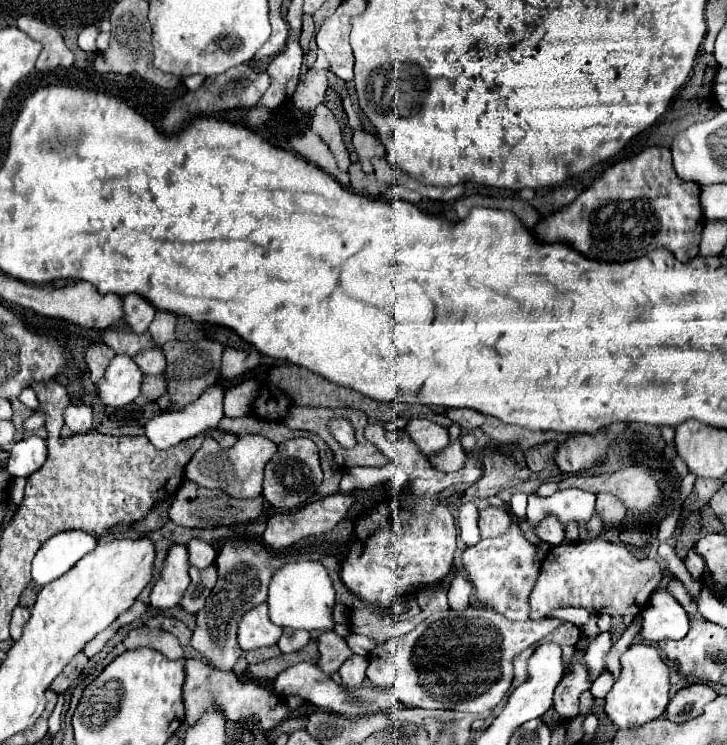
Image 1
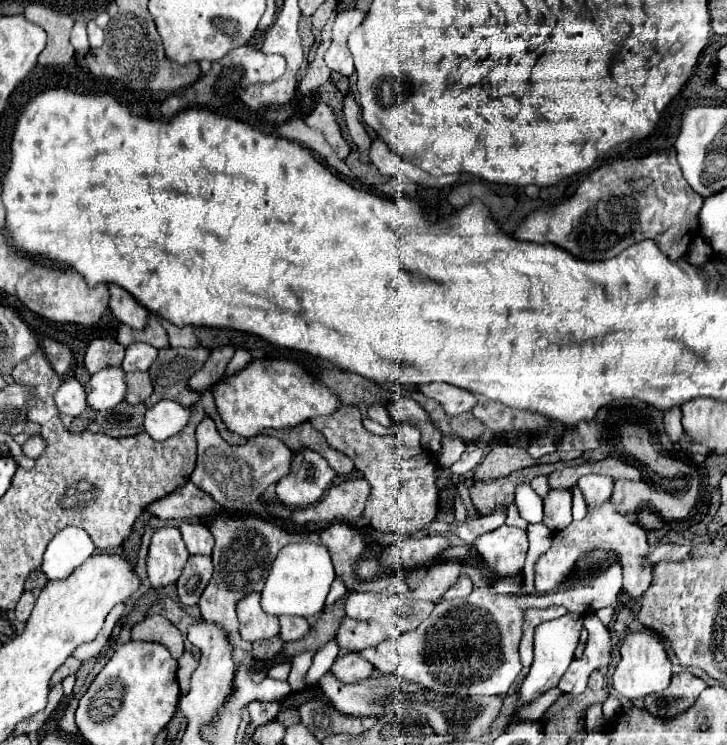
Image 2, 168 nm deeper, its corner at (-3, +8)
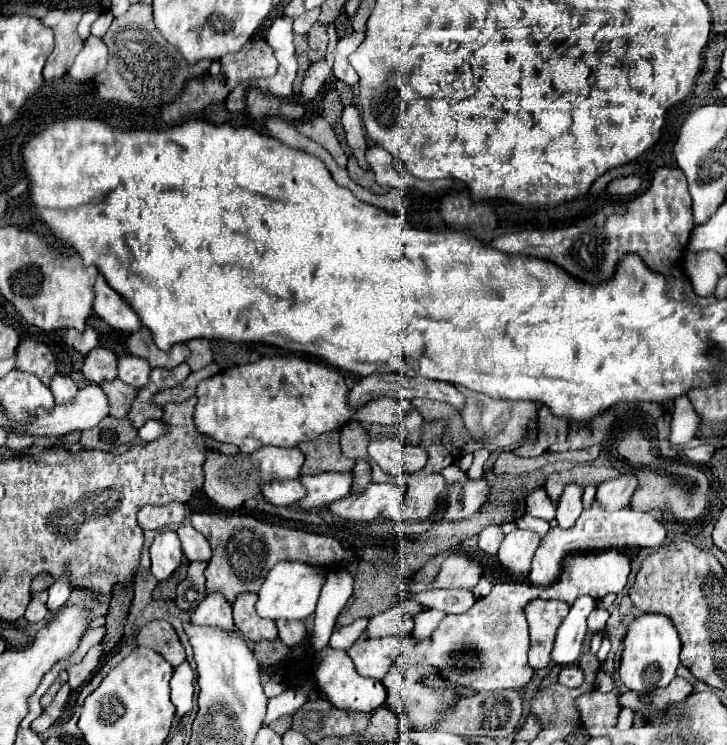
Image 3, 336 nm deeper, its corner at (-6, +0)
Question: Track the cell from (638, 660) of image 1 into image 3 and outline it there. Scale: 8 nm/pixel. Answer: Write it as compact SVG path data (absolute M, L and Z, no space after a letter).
M642 615L632 621L626 637L620 663L620 681L630 691L650 691L662 689L676 677L676 667L680 665L680 639L674 625L666 615Z

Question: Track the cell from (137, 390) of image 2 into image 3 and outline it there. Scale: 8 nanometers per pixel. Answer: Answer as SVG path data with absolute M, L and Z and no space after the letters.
M120 379L102 383L102 389L106 391L106 395L110 395L110 415L118 417L118 419L126 417L130 411L130 405L138 397L138 389L130 387L128 383L124 383Z

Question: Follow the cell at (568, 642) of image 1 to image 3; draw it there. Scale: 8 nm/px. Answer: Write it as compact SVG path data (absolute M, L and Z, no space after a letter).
M530 601L524 607L524 615L530 627L530 651L528 663L532 669L544 669L550 659L550 647L558 623L568 615L568 605L562 601Z

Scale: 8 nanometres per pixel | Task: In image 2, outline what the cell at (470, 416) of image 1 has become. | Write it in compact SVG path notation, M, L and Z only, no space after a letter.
M429 383L429 385L419 385L417 387L423 395L437 399L447 415L459 415L465 411L471 411L477 405L477 397L471 395L469 391L463 391L459 387L451 387L449 383Z

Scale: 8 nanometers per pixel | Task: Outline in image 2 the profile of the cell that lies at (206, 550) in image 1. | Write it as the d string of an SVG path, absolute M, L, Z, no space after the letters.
M183 521L179 525L179 531L181 531L183 541L185 541L191 555L211 555L215 541L205 525Z

